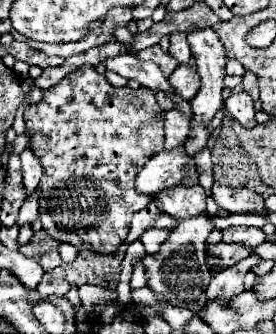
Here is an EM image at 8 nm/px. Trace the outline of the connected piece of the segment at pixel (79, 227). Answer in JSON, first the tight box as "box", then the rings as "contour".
{"box":[25,65,163,253],"contour":[[[83,65],[77,71],[65,75],[57,85],[45,91],[39,105],[25,111],[27,131],[31,133],[29,147],[35,151],[43,165],[43,177],[39,183],[41,199],[41,223],[43,229],[57,241],[73,243],[77,249],[95,247],[101,253],[113,253],[119,243],[125,241],[131,217],[149,205],[151,197],[141,195],[135,189],[135,177],[143,165],[163,149],[163,111],[149,89],[117,89],[107,83],[103,75],[91,65]]]}

